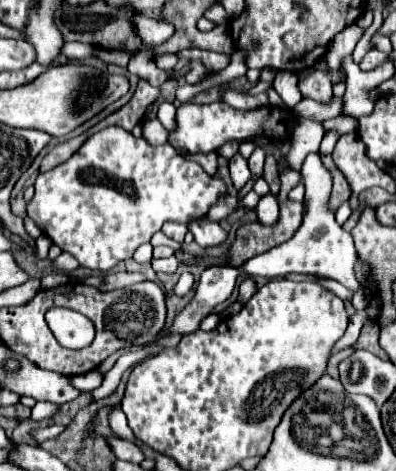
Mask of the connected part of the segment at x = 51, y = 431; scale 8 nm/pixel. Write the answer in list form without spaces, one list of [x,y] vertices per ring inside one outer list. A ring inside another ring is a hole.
[[[53,424],[45,428],[40,427],[36,430],[33,430],[31,434],[41,447],[46,440],[57,438],[66,429],[67,426]]]

